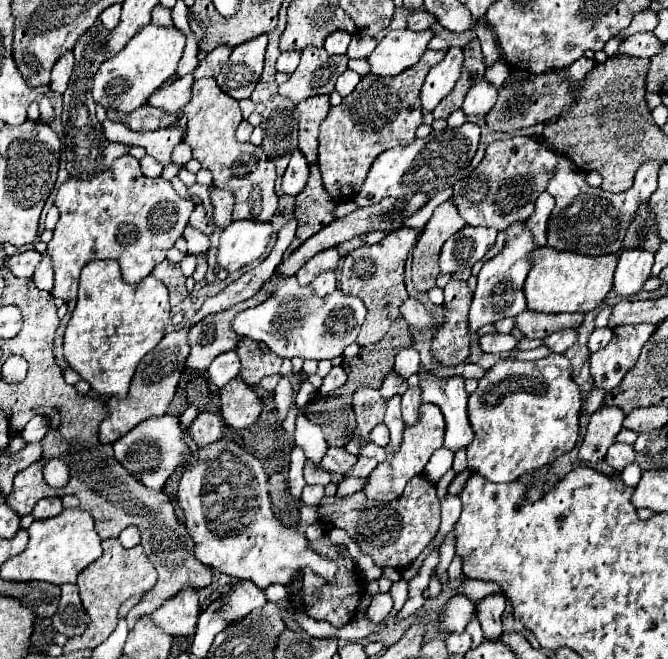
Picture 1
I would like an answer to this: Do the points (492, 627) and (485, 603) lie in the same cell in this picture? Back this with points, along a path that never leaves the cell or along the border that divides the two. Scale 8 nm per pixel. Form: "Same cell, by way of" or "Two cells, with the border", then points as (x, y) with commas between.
Same cell, by way of (488, 615)

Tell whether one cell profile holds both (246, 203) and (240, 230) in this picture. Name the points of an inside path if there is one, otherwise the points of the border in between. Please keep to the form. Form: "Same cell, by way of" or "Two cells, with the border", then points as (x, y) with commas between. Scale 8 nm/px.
Two cells, with the border (233, 221), (249, 220), (261, 223), (271, 223)

